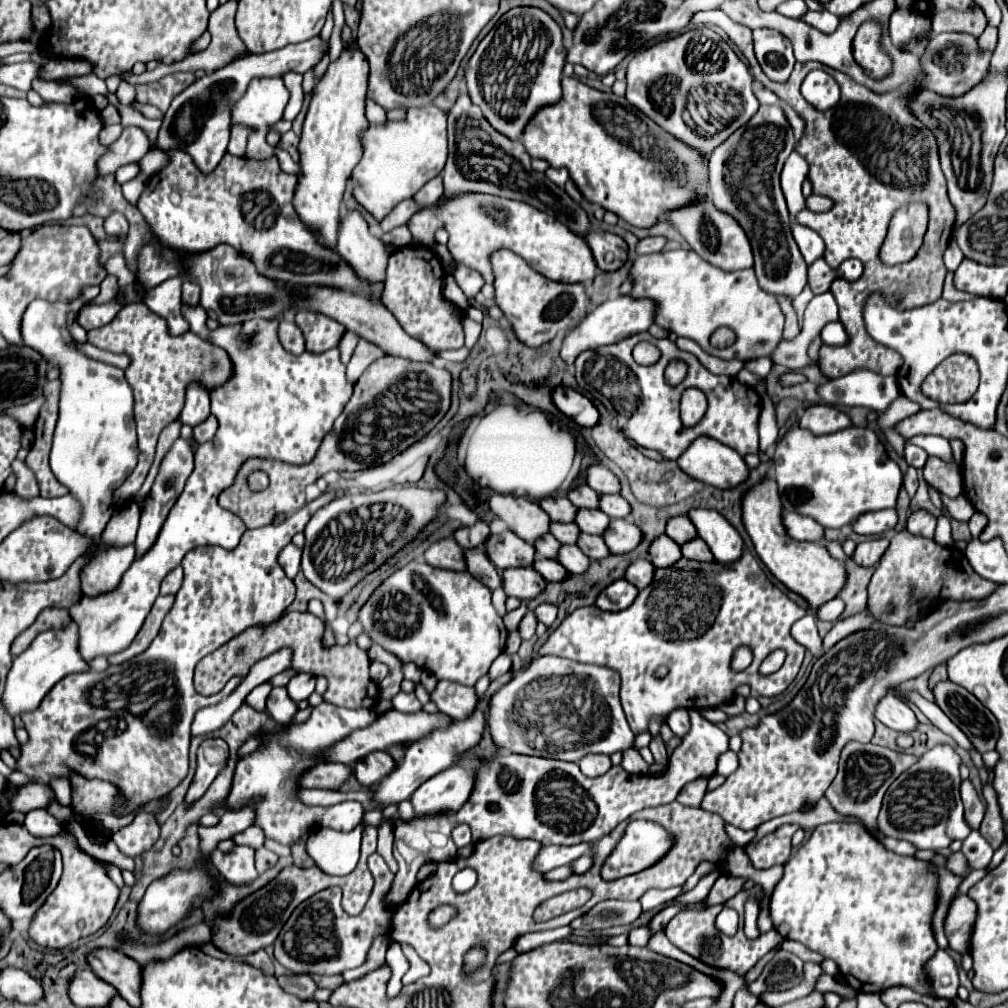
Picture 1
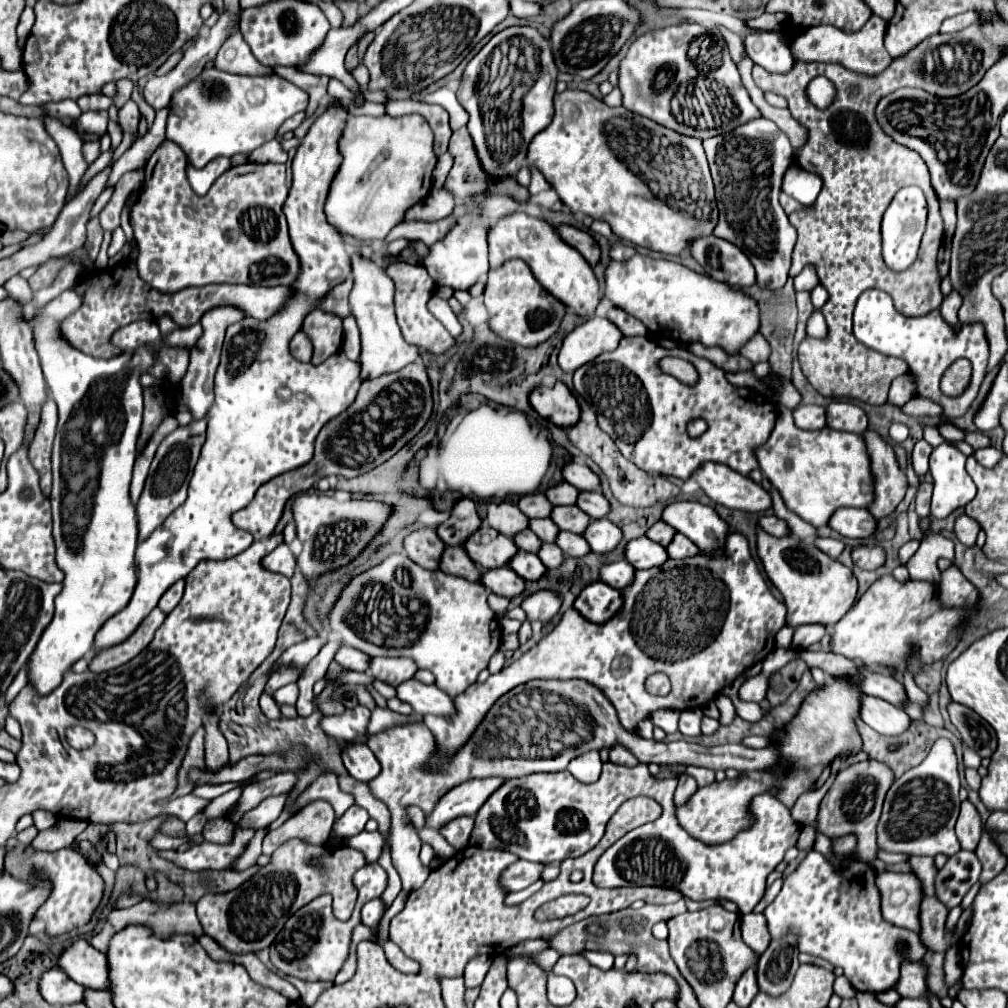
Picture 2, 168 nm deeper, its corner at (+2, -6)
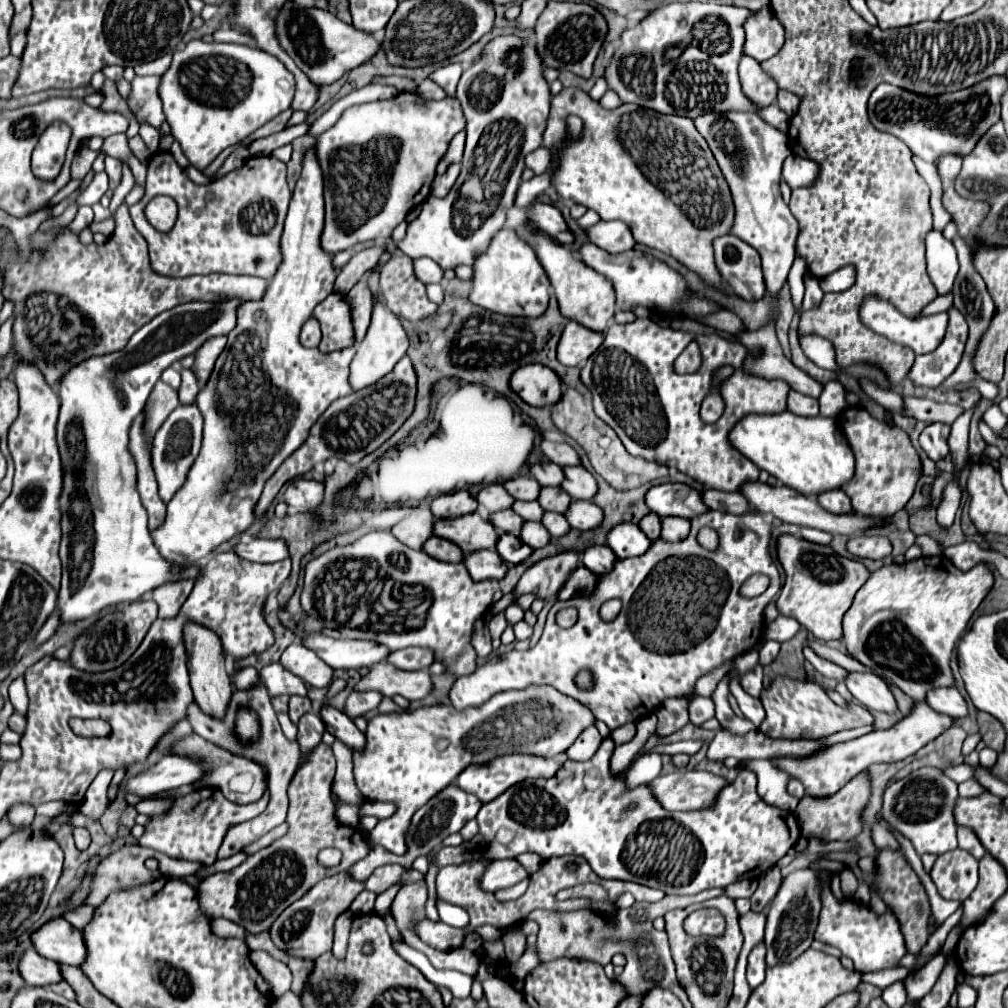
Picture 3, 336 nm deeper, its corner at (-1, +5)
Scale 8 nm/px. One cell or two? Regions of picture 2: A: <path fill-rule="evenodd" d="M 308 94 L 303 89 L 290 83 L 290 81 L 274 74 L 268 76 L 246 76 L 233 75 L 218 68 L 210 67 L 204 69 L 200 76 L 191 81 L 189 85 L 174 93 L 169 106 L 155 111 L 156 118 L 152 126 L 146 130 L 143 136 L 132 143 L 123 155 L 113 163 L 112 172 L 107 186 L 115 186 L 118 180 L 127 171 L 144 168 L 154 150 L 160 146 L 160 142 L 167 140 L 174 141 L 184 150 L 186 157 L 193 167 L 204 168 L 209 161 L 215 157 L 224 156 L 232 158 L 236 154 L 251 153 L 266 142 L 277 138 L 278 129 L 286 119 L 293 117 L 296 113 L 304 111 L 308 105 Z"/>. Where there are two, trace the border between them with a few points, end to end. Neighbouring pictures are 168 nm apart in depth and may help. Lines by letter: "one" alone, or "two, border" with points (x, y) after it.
A: two, border (169, 106), (164, 127), (166, 137)

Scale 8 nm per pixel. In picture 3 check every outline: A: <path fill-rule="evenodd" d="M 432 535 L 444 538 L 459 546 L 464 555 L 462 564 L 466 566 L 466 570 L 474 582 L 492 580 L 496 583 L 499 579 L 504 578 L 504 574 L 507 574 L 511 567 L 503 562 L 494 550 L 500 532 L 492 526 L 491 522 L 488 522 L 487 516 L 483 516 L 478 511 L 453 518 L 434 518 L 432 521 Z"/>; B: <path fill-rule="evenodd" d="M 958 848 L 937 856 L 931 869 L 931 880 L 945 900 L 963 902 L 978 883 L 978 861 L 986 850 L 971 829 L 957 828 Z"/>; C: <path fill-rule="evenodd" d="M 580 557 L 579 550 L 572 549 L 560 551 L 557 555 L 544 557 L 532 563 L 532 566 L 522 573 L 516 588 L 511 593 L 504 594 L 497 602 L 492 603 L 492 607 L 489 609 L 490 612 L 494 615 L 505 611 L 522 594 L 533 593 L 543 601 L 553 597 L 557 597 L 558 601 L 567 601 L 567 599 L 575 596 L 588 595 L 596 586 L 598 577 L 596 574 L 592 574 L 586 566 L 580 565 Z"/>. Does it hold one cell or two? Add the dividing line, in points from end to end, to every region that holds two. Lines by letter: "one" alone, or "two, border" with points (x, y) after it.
A: two, border (493, 549), (475, 549), (464, 555)
B: two, border (958, 847), (964, 849), (977, 861)
C: two, border (579, 565), (567, 575), (556, 592), (556, 596)

